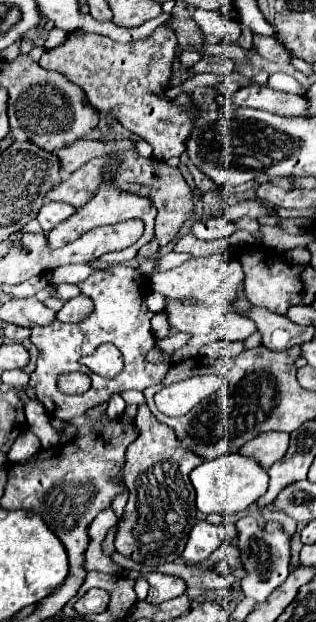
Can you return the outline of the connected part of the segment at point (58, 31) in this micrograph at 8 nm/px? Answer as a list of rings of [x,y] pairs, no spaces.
[[[54,28],[54,30],[50,30],[50,34],[48,34],[46,42],[44,42],[44,48],[50,50],[50,48],[60,46],[60,44],[66,40],[66,36],[68,36],[68,32],[62,30],[62,28]]]

